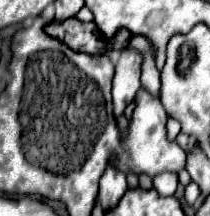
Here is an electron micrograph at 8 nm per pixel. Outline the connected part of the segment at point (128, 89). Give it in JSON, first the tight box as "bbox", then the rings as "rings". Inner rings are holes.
{"bbox":[113,48,143,116],"rings":[[[127,48],[121,52],[121,58],[115,68],[115,78],[113,78],[115,116],[123,114],[125,106],[135,98],[137,90],[141,88],[141,82],[139,82],[141,64],[143,64],[143,54],[139,50]]]}

